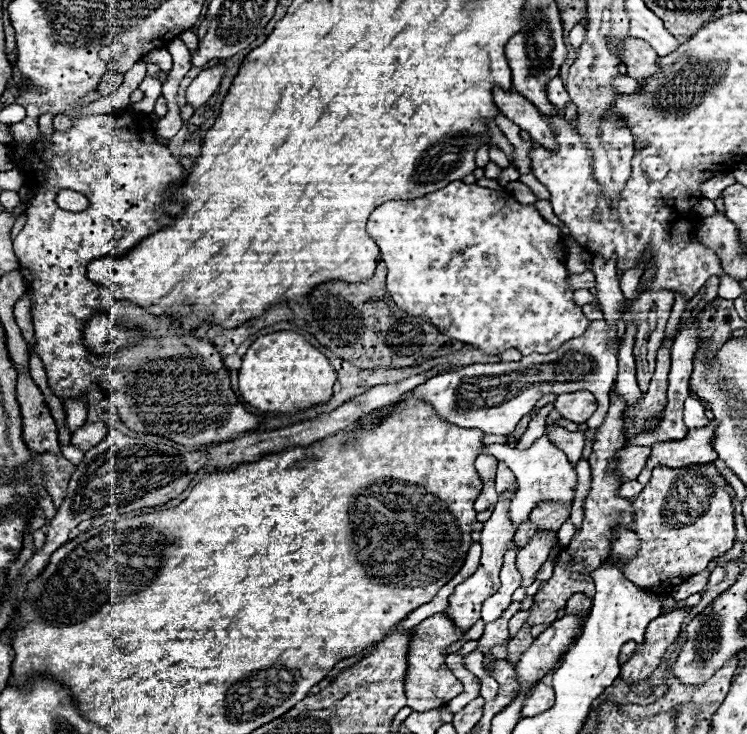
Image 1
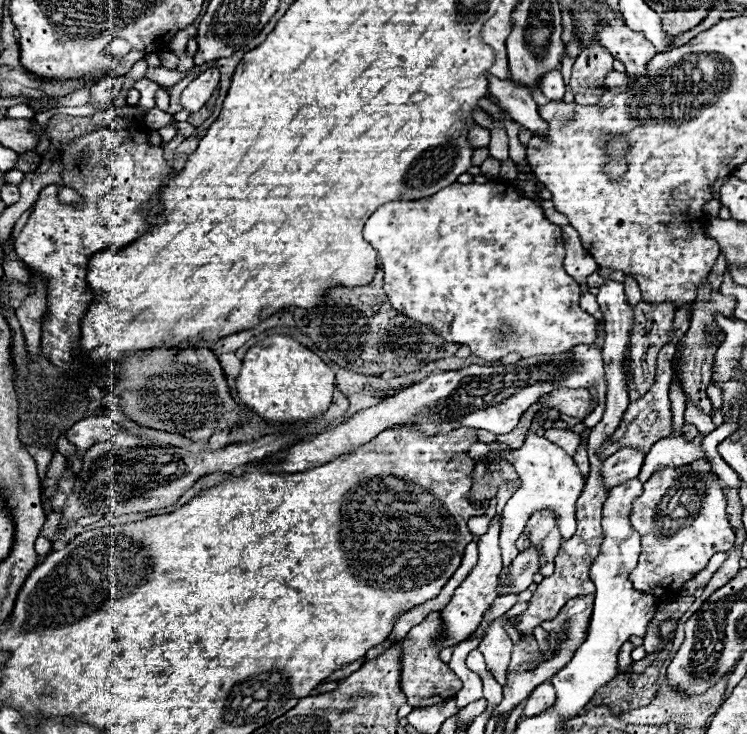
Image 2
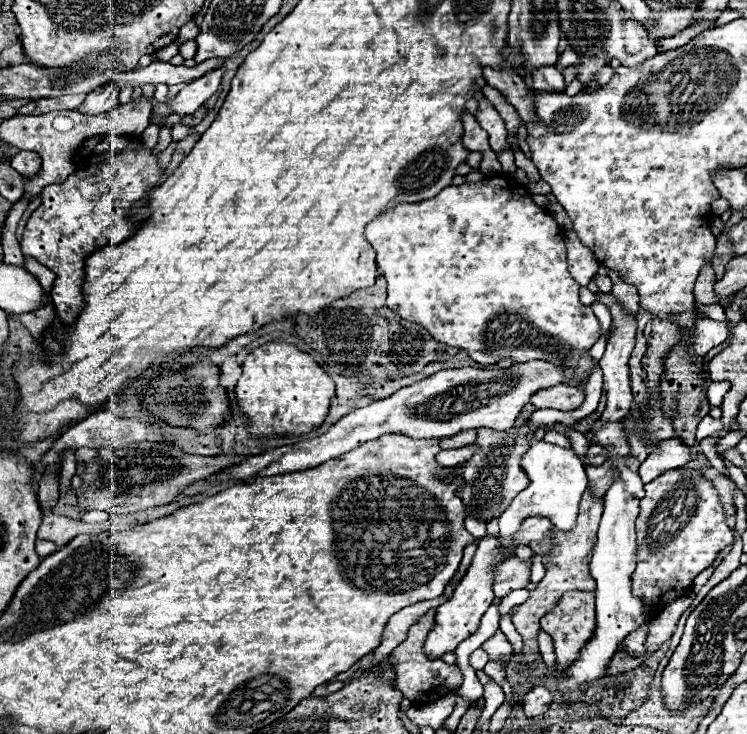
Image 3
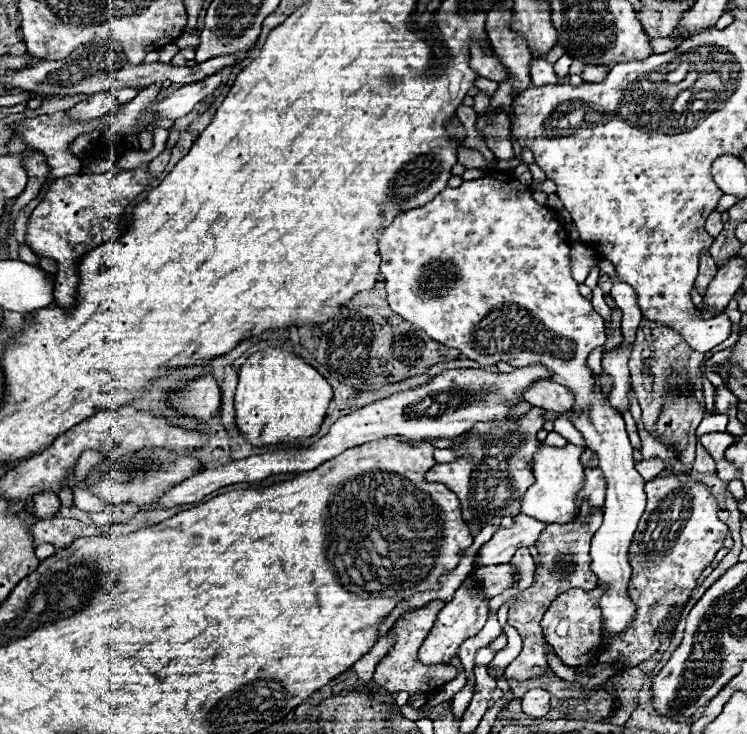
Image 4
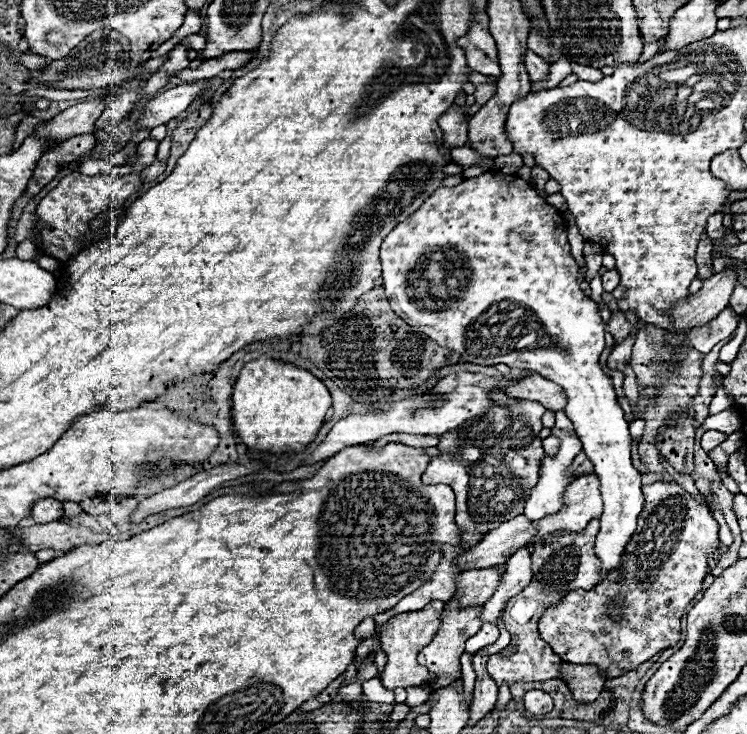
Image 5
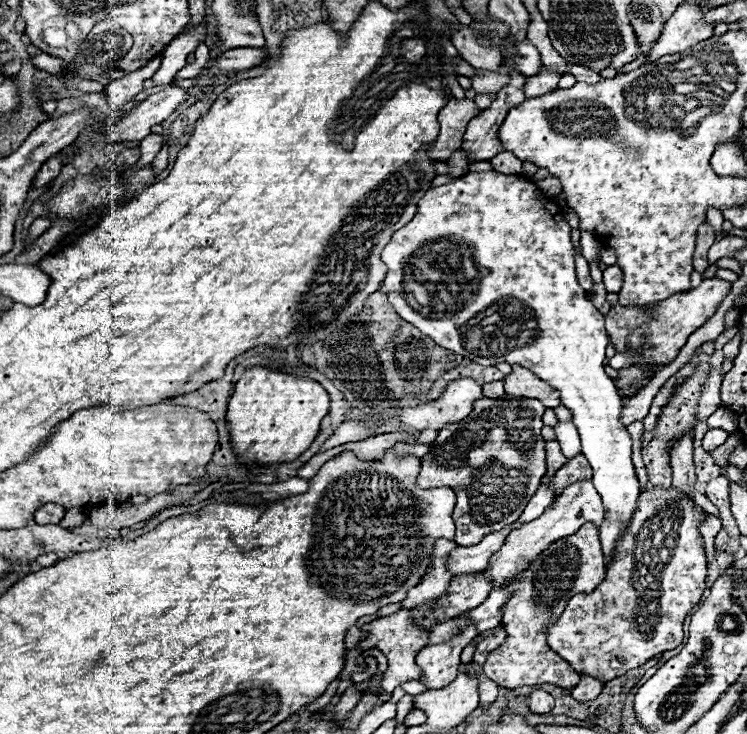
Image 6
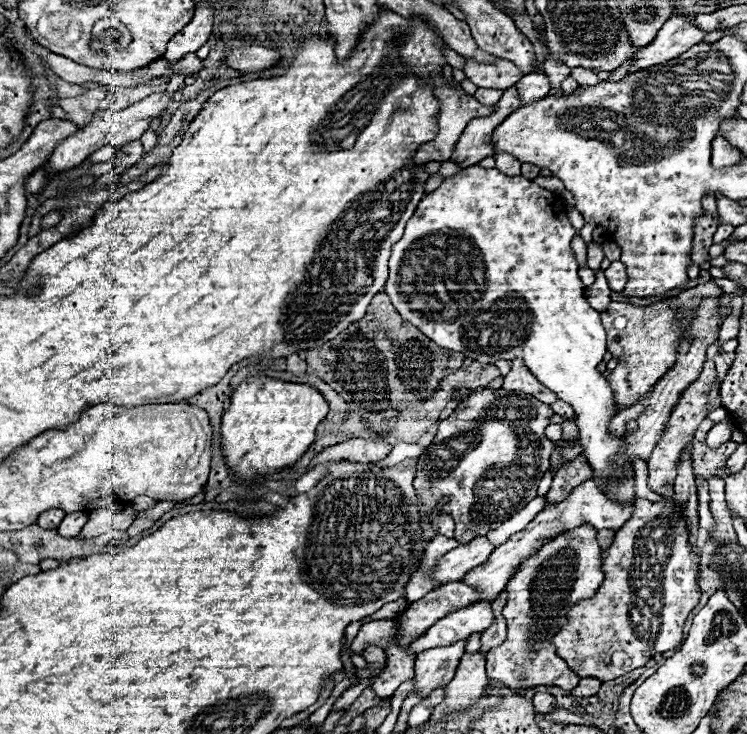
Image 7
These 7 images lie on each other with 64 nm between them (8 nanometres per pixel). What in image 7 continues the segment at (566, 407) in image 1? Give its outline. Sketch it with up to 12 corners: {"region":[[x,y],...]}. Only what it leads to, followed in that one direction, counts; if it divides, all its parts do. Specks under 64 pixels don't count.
{"region":[[512,360],[504,390],[524,392],[546,404],[558,398],[522,364]]}

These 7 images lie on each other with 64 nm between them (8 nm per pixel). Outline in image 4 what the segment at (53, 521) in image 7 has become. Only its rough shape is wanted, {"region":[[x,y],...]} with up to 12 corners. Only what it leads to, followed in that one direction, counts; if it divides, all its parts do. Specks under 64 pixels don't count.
{"region":[[40,492],[32,512],[36,520],[58,512],[60,500],[54,492]]}

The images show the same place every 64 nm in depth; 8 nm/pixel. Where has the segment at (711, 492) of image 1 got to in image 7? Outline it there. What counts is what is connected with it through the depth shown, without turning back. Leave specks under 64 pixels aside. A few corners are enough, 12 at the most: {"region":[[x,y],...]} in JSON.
{"region":[[638,498],[552,640],[602,682],[682,644],[700,556]]}

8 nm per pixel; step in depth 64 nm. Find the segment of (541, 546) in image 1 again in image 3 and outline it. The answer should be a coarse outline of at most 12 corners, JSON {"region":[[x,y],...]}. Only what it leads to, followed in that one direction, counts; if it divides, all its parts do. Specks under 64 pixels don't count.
{"region":[[510,558],[496,568],[494,594],[508,596],[530,582],[530,560]]}

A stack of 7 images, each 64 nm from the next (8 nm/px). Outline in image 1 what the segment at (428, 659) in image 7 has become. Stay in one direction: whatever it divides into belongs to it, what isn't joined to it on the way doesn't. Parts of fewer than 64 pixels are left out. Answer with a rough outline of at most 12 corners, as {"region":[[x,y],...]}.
{"region":[[504,492],[482,530],[478,570],[450,596],[448,618],[462,630],[498,592],[516,526]]}

